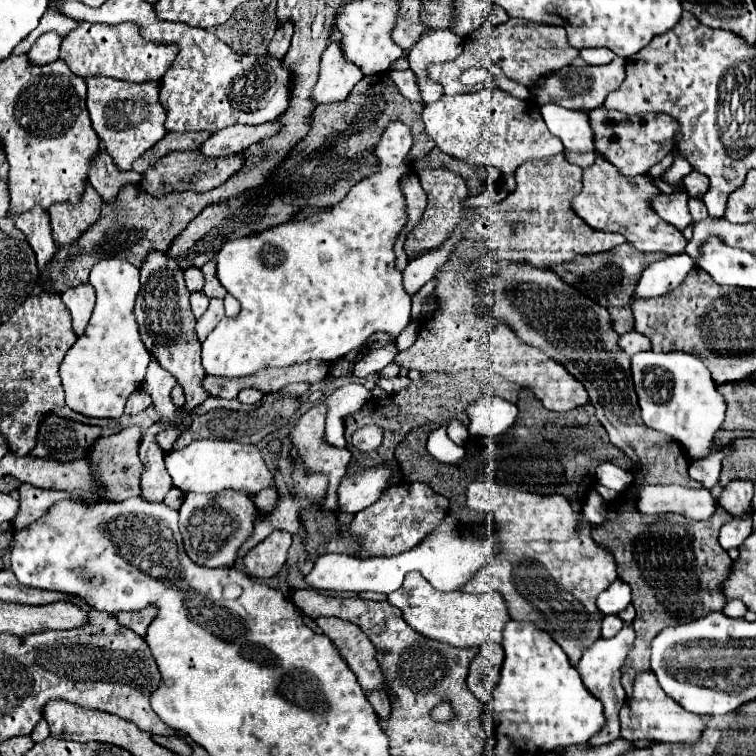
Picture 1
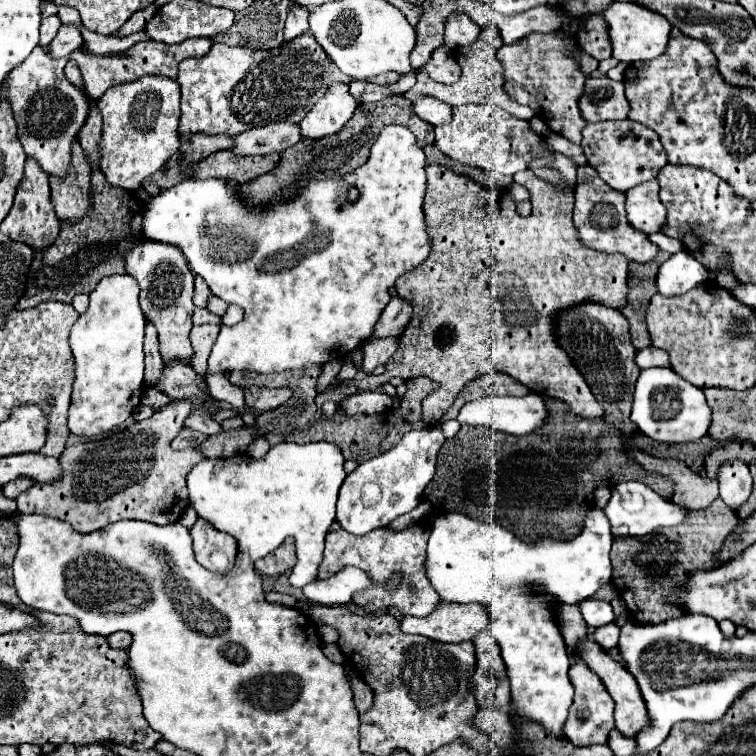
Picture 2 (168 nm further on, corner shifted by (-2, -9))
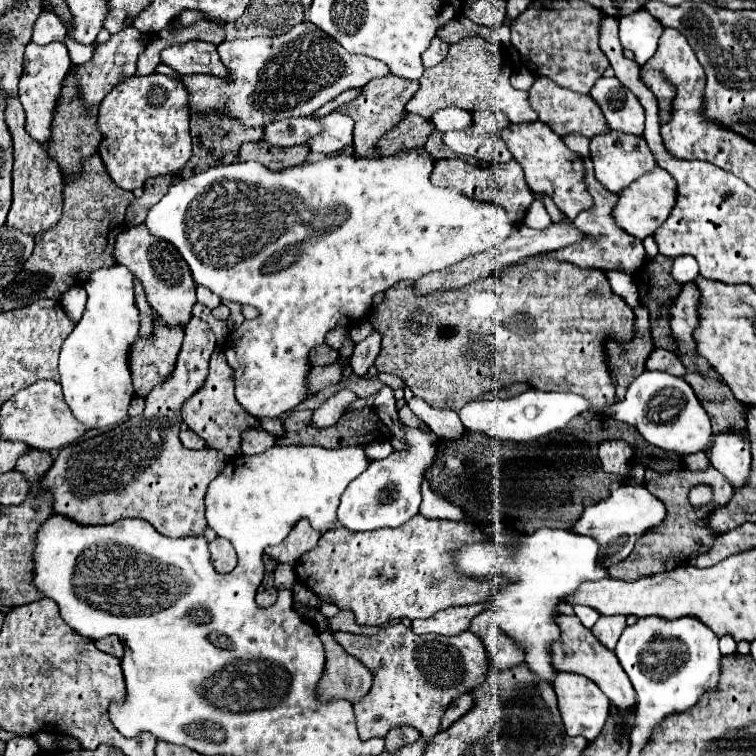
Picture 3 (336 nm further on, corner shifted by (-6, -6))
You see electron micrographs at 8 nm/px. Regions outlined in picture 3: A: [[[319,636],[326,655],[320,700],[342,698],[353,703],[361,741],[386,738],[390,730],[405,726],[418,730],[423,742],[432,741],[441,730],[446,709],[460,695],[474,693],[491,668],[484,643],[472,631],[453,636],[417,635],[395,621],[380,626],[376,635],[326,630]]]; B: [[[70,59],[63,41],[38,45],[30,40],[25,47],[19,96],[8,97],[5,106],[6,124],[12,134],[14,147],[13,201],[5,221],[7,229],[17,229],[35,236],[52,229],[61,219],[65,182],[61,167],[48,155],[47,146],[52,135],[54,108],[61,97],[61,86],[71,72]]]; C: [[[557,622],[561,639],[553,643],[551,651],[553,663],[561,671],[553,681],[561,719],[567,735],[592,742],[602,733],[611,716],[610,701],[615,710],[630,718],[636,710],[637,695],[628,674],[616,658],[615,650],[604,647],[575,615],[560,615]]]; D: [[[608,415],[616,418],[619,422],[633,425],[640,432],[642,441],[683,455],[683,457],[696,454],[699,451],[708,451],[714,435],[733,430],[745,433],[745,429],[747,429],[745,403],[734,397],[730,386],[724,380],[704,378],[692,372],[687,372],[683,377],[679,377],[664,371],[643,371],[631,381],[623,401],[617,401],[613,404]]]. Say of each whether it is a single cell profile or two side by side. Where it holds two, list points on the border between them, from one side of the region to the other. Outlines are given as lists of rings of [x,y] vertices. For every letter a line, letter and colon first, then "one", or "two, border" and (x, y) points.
A: two, border (333, 633), (333, 638), (349, 654), (355, 656), (372, 675), (368, 692), (353, 704)
B: two, border (19, 96), (19, 103), (24, 112), (24, 129), (33, 140), (46, 148)
C: two, border (561, 672), (576, 672), (586, 676), (610, 700)
D: two, border (683, 376), (705, 410), (714, 434)

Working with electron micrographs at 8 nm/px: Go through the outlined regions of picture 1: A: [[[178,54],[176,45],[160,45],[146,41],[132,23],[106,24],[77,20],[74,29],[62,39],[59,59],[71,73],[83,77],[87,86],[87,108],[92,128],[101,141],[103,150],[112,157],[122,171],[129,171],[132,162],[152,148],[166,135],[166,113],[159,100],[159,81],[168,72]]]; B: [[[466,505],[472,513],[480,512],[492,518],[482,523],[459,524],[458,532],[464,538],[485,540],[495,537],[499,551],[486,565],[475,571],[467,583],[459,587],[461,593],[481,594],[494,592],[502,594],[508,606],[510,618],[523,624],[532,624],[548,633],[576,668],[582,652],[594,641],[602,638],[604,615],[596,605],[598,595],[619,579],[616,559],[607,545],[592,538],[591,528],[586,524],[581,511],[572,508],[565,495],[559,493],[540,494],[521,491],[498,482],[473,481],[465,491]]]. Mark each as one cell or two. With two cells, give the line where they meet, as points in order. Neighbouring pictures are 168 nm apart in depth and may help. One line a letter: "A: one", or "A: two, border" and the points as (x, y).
A: two, border (85, 80), (93, 74), (101, 74), (134, 82), (150, 80), (158, 82)
B: one

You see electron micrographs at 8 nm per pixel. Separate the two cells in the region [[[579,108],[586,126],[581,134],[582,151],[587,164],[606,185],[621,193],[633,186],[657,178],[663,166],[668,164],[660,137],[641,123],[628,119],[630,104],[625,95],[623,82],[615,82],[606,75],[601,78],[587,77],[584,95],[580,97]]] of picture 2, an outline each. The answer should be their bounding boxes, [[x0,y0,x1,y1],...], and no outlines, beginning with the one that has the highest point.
[[579,75,630,123],[581,119,668,193]]

